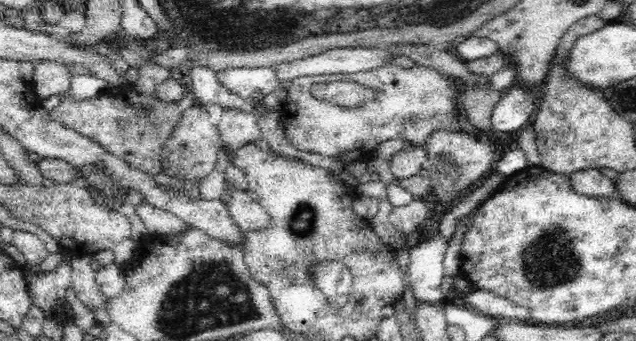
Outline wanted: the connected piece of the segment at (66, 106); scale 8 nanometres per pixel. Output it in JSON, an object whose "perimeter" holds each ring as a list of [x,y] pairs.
{"perimeter":[[[146,64],[146,66],[140,66],[140,76],[136,84],[132,86],[122,84],[118,92],[110,92],[110,94],[104,94],[92,100],[84,100],[84,102],[64,98],[56,108],[50,110],[50,116],[64,128],[74,130],[98,142],[110,154],[154,176],[162,172],[162,156],[160,156],[162,146],[174,134],[176,126],[182,120],[182,112],[186,108],[186,104],[160,102],[156,96],[156,86],[160,86],[164,80],[172,76],[174,76],[172,70],[166,70],[158,64]]]}

